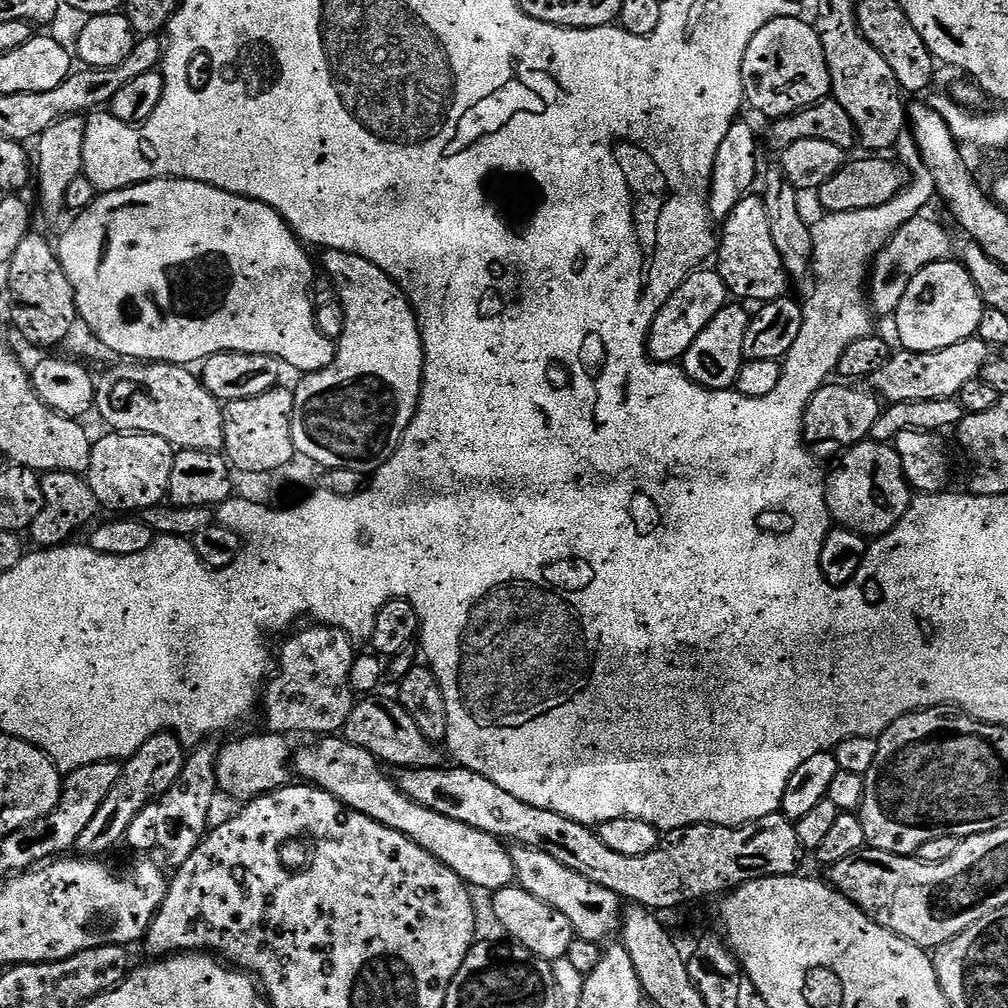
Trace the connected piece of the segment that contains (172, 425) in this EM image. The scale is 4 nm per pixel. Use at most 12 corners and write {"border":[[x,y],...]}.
{"border":[[120,362],[95,411],[120,434],[220,452],[224,408],[191,367]]}

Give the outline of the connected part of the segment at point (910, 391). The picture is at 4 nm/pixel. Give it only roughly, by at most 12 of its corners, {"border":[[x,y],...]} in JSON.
{"border":[[988,344],[896,350],[870,384],[888,404],[956,398]]}

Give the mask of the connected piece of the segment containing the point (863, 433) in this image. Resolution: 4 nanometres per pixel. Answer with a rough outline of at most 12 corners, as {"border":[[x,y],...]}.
{"border":[[819,388],[804,415],[804,444],[835,457],[869,439],[882,411],[875,391]]}

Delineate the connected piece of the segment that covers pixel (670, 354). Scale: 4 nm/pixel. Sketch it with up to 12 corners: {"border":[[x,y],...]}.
{"border":[[719,271],[691,272],[648,335],[657,364],[683,361],[730,293]]}

